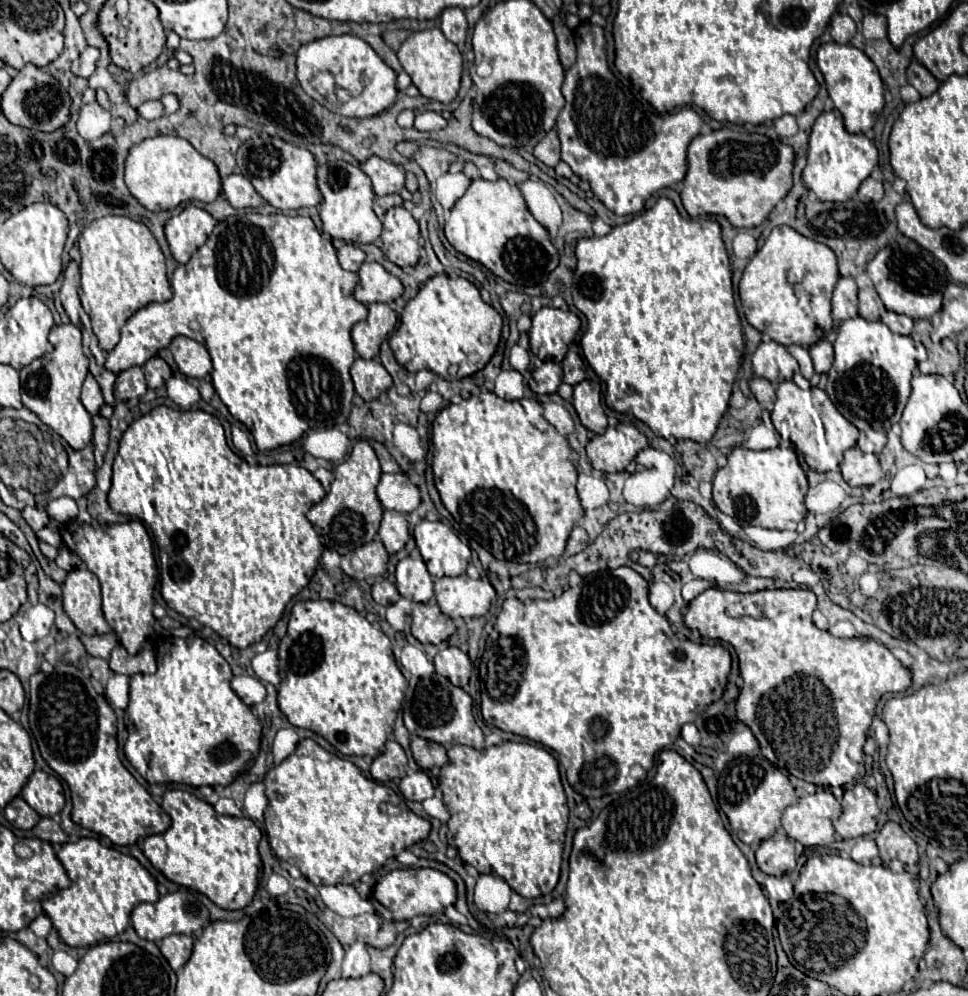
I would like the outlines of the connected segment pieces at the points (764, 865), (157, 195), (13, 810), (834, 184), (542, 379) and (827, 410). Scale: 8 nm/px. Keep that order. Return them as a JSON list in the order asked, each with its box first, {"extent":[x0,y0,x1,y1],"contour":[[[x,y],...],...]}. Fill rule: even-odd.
[{"extent":[756,830,796,876],"contour":[[[784,830],[776,832],[772,838],[760,844],[760,848],[756,850],[756,862],[758,862],[758,868],[770,876],[786,876],[794,872],[796,854]]]},{"extent":[126,136,222,210],"contour":[[[156,136],[130,148],[126,158],[126,186],[146,210],[174,210],[182,202],[214,202],[222,190],[222,178],[212,160],[198,154],[180,136]]]},{"extent":[4,796,40,830],"contour":[[[16,796],[4,810],[6,820],[18,828],[18,830],[30,830],[40,822],[40,816],[22,800],[22,796]]]},{"extent":[802,110,878,202],"contour":[[[830,110],[822,112],[812,126],[808,162],[802,170],[802,182],[818,196],[818,200],[844,202],[858,192],[858,186],[870,176],[876,164],[878,150],[874,142],[868,140],[864,134],[848,134],[842,122],[842,114],[838,110]]]},{"extent":[530,362,562,394],"contour":[[[544,362],[532,372],[530,390],[536,394],[554,394],[562,382],[562,366],[556,362]]]},{"extent":[770,380,846,472],"contour":[[[785,380],[778,385],[776,396],[777,399],[770,415],[775,429],[780,432],[780,436],[784,440],[788,437],[792,440],[796,450],[800,450],[804,454],[806,464],[814,472],[836,470],[844,458],[844,448],[832,448],[832,440],[828,440],[828,432],[824,432],[824,426],[828,426],[828,428],[836,426],[836,420],[840,420],[838,424],[844,424],[846,418],[836,410],[836,406],[830,402],[826,392],[822,392],[820,388],[803,390],[794,382]]]}]

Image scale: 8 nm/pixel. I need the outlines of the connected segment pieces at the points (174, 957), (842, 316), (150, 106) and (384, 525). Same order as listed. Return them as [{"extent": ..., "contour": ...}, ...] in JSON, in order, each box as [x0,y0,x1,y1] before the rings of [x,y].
[{"extent":[158,934,192,970],"contour":[[[172,934],[172,936],[166,936],[164,940],[160,940],[158,944],[162,956],[168,960],[168,964],[178,970],[182,968],[188,958],[190,958],[190,952],[192,952],[192,938],[190,936],[184,936],[184,934]]]},{"extent":[832,278,858,320],"contour":[[[840,278],[832,296],[834,320],[848,320],[858,316],[858,286],[852,278]]]},{"extent":[136,102,164,120],"contour":[[[146,102],[146,104],[142,104],[136,112],[138,112],[142,118],[146,118],[146,120],[154,120],[154,118],[160,118],[160,116],[164,114],[160,102]]]},{"extent":[378,510,410,554],"contour":[[[384,510],[378,538],[388,548],[388,554],[396,554],[398,550],[402,550],[410,538],[406,516],[396,510]]]}]

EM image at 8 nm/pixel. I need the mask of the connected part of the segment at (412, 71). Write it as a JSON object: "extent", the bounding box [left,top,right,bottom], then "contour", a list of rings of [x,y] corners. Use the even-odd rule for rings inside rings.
{"extent":[398,28,462,104],"contour":[[[430,28],[422,32],[412,32],[398,50],[398,60],[402,68],[412,78],[412,84],[420,90],[422,96],[448,104],[456,98],[462,76],[462,54],[456,44],[452,44],[440,28]]]}

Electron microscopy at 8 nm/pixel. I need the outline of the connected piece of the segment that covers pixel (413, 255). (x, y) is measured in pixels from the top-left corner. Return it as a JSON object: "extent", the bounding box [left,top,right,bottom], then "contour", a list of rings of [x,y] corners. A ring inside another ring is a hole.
{"extent":[382,206,420,268],"contour":[[[404,206],[386,210],[382,230],[382,252],[400,268],[416,266],[420,260],[420,230],[418,222]]]}

